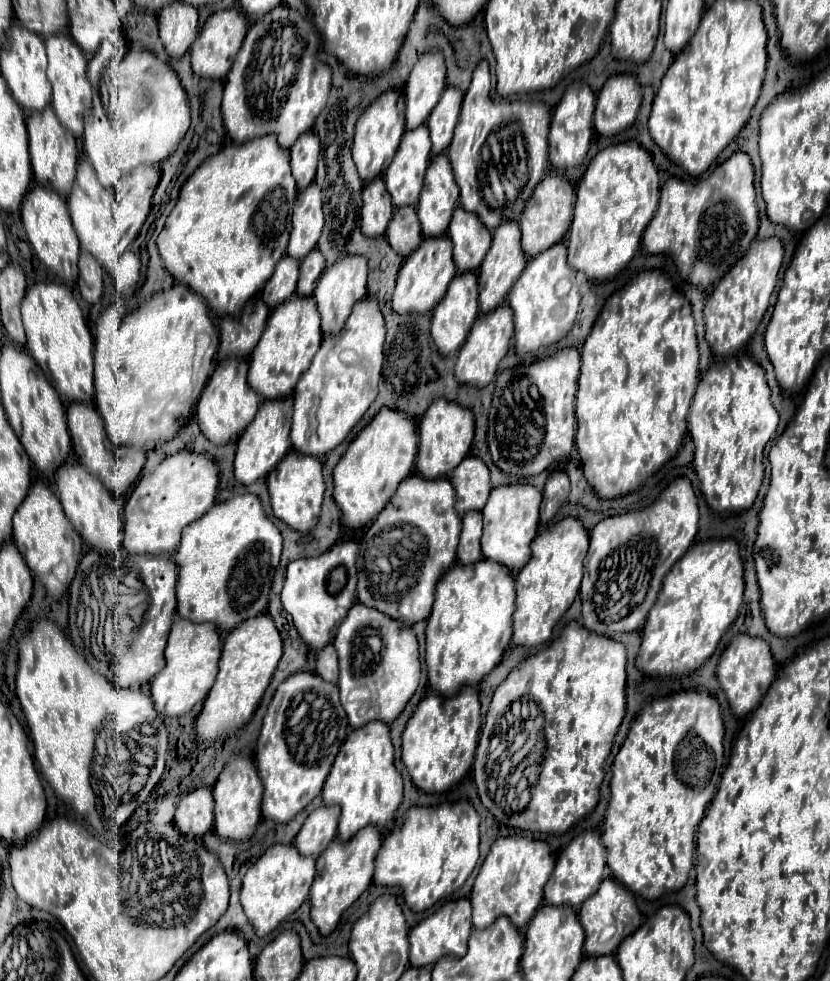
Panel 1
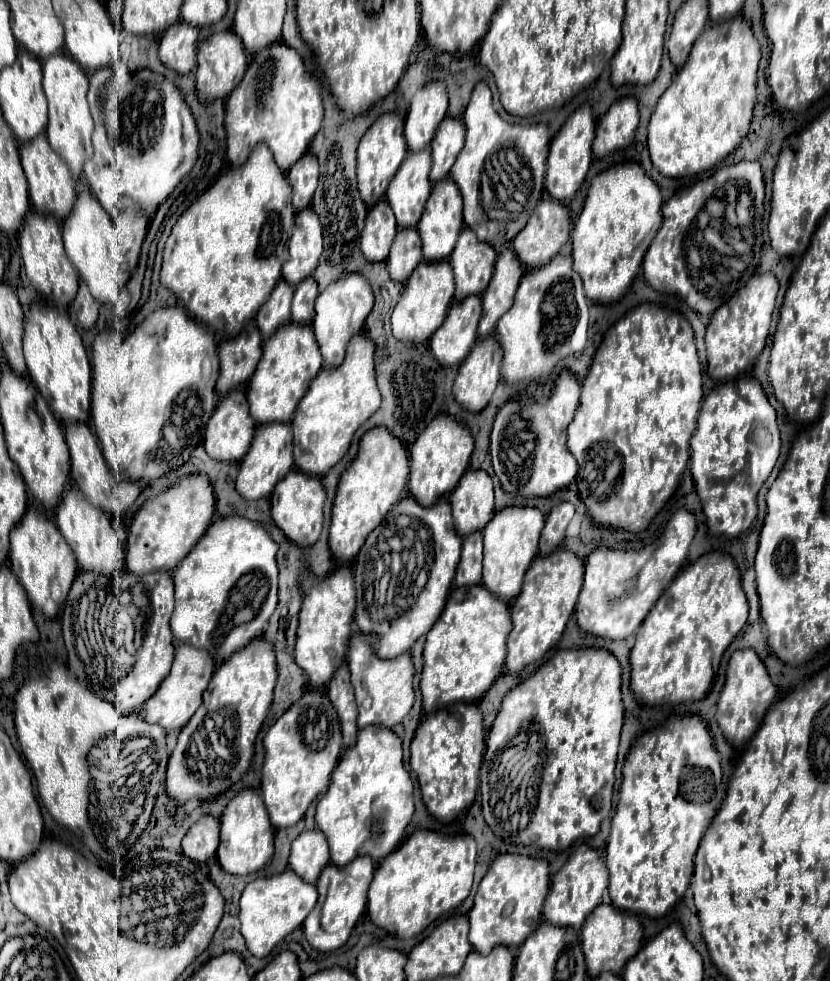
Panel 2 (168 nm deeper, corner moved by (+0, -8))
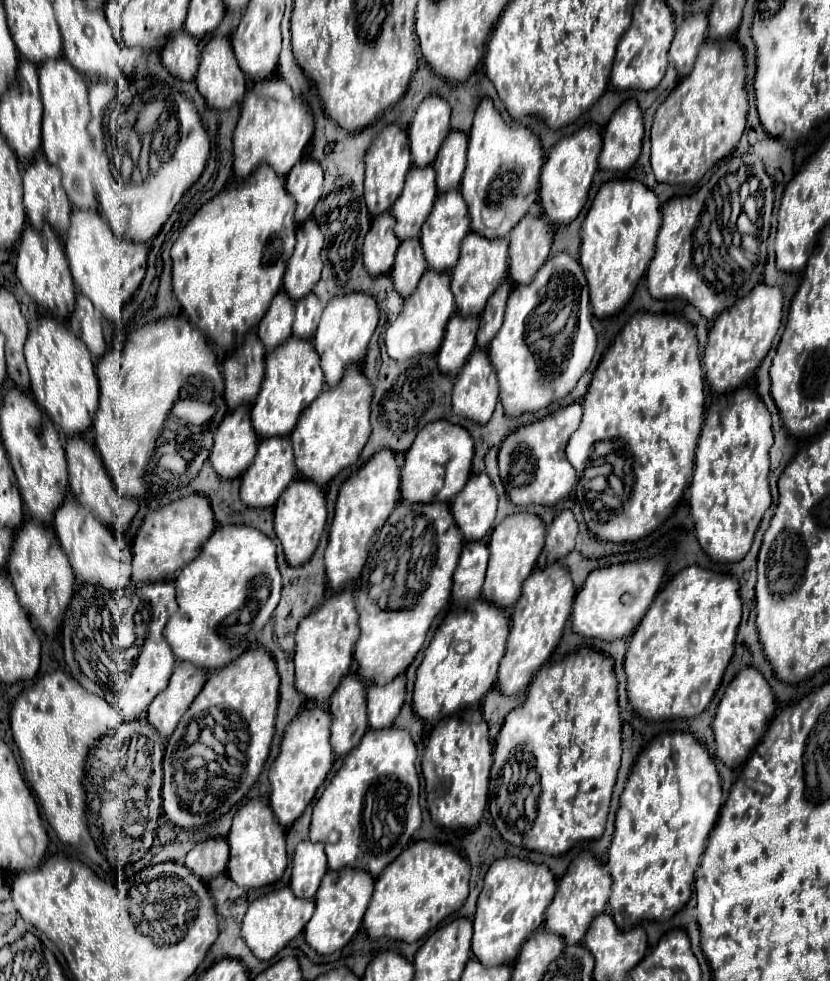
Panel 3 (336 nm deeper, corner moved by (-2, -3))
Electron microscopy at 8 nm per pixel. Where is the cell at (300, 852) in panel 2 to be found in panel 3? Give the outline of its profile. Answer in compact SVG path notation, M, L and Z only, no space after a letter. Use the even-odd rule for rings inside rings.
M301 841L295 847L293 855L293 873L291 873L291 889L299 897L313 899L317 887L327 873L327 857L321 843Z

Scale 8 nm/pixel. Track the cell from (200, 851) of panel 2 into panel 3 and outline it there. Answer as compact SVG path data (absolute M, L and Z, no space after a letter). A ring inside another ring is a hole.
M211 837L207 841L197 843L187 853L185 865L203 881L209 881L211 877L227 871L227 857L229 857L227 841L223 837Z

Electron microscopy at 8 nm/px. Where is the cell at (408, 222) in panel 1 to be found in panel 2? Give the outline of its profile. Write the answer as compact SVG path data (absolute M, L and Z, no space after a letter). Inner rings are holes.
M413 228L399 230L393 240L391 254L387 258L387 268L391 278L395 282L405 282L405 278L409 278L409 274L417 268L417 262L421 260L423 260L423 250L417 230Z

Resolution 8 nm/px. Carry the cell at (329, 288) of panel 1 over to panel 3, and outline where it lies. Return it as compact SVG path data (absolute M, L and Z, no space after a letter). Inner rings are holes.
M351 291L345 295L333 297L321 315L321 321L317 325L313 345L321 357L323 373L327 385L339 383L343 369L349 363L361 363L367 351L367 343L375 331L375 325L379 321L379 309L375 305L375 299L363 291Z

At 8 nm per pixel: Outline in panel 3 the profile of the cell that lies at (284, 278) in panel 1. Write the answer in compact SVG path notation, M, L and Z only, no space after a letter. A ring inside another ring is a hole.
M279 291L275 295L275 301L271 301L271 309L267 309L263 321L259 323L259 337L267 353L271 353L275 345L281 345L287 337L291 337L293 307L295 303L285 291Z

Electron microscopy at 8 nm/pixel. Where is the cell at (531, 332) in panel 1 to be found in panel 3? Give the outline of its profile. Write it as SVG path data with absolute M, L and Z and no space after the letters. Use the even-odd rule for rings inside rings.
M557 253L529 285L517 285L511 291L503 327L489 345L507 415L539 411L571 393L595 353L597 335L591 317L585 273L569 253Z

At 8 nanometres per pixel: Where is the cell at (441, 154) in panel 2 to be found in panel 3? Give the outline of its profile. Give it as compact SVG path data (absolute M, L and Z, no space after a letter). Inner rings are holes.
M451 131L445 137L443 147L439 149L435 161L431 163L437 173L439 193L459 187L465 169L465 151L467 151L467 133Z

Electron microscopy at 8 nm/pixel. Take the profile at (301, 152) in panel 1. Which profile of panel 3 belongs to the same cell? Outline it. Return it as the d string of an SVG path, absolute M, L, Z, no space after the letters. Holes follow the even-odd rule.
M315 159L299 161L285 179L287 191L295 199L295 219L303 223L311 217L321 193L323 193L323 169Z

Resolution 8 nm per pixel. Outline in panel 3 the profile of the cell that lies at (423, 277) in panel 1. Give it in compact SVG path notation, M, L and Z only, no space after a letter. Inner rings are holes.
M427 269L417 285L417 289L405 297L403 311L385 331L387 355L395 361L407 361L419 353L435 353L441 345L445 325L455 313L455 301L451 297L451 273L449 271L433 271Z

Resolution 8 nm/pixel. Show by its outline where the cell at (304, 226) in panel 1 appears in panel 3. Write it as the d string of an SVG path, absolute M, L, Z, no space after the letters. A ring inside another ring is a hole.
M313 217L303 221L297 229L297 245L287 261L287 273L283 277L283 289L295 301L313 291L321 277L321 249L323 233Z

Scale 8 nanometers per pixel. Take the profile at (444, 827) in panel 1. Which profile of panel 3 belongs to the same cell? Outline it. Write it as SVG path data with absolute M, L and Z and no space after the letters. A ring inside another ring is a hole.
M415 841L375 879L375 891L371 895L363 919L369 937L389 937L389 939L401 939L405 943L413 943L421 939L425 933L437 927L439 921L443 921L447 915L451 915L465 903L469 895L469 879L471 879L469 859L457 853L451 845L443 845L443 843L433 845L429 841Z

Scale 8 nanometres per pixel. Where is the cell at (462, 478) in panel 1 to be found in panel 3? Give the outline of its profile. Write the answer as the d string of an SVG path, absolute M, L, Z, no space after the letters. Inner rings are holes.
M487 473L471 475L467 485L451 503L451 513L465 541L483 539L493 527L497 511L497 493Z

